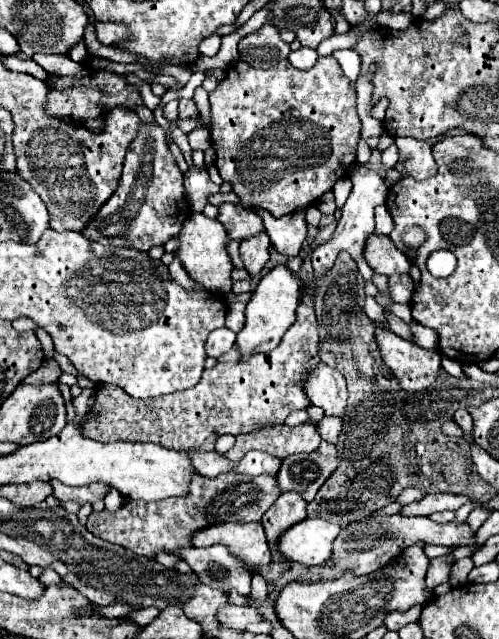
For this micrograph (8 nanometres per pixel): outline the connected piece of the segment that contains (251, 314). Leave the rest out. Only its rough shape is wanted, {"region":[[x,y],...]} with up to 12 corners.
{"region":[[261,278],[237,334],[243,360],[269,352],[295,322],[301,280]]}

